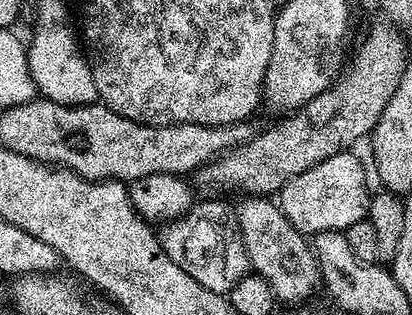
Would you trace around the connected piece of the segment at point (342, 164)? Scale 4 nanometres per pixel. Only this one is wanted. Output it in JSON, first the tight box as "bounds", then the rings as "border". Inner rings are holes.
{"bounds":[278,150,368,237],"border":[[[351,150],[340,151],[334,157],[326,157],[326,161],[314,164],[306,173],[298,173],[298,177],[288,179],[286,185],[278,193],[278,206],[285,217],[292,222],[305,236],[314,237],[320,231],[347,232],[350,225],[368,218],[368,179],[364,176],[364,163]]]}

